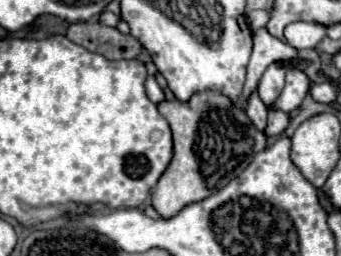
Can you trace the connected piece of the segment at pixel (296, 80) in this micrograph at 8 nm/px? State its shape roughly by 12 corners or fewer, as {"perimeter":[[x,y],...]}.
{"perimeter":[[289,69],[285,87],[271,107],[291,113],[309,91],[309,77]]}

